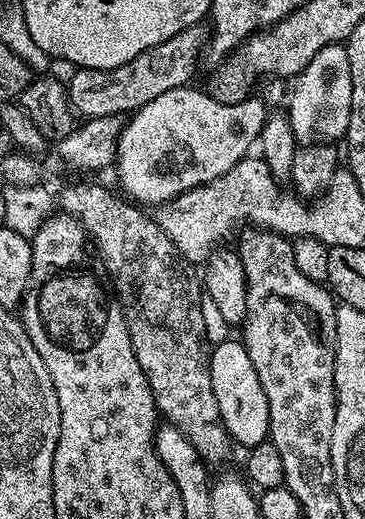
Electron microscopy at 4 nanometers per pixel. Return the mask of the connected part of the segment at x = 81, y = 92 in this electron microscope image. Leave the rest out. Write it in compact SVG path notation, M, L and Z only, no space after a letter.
M196 23L180 30L180 34L172 34L168 42L160 42L160 46L144 50L144 54L136 54L136 58L132 58L132 62L124 62L124 66L109 70L74 68L68 79L71 109L86 120L133 114L140 106L152 102L152 98L160 98L160 94L168 94L168 90L187 87L193 81L190 79L194 76L198 55L204 52L207 44L207 29Z

